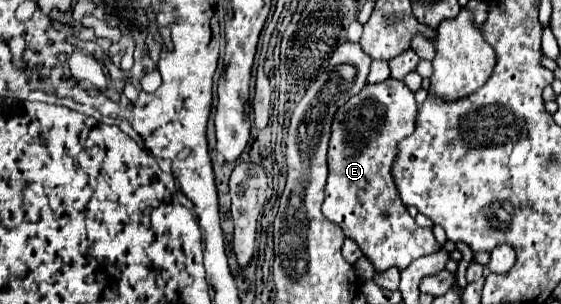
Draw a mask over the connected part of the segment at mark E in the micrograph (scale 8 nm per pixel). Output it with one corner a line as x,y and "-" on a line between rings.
389,77
383,83
367,83
343,107
337,109
329,139
329,179
323,215
339,223
347,237
357,241
363,255
371,259
377,271
389,267
405,269
411,261
437,253
441,245
431,229
421,229
409,215
407,205
399,199
393,179
397,147
413,135
419,107
413,93
403,81

